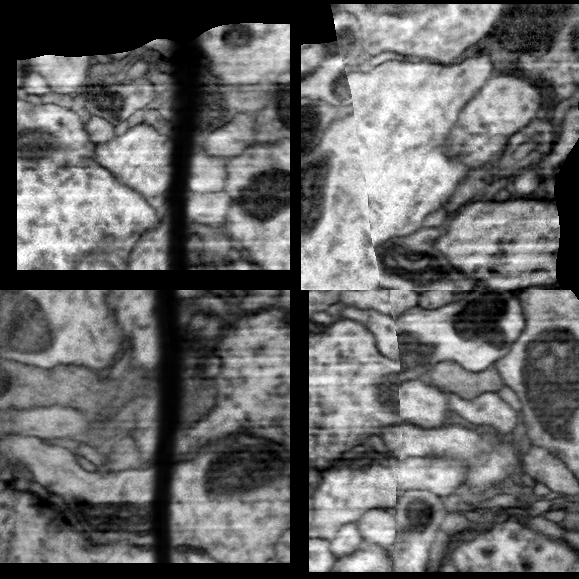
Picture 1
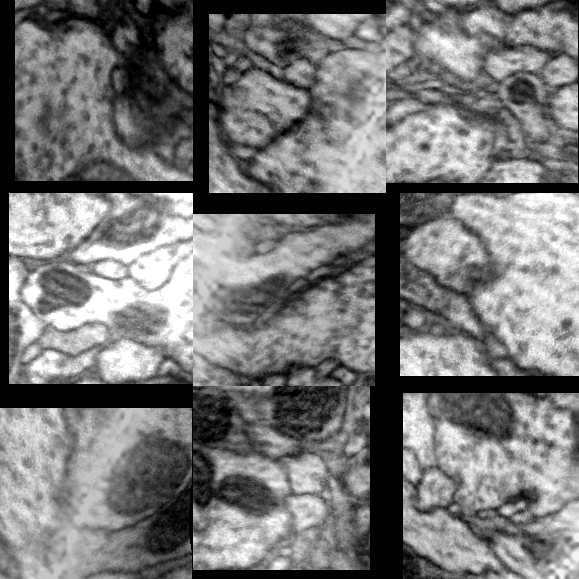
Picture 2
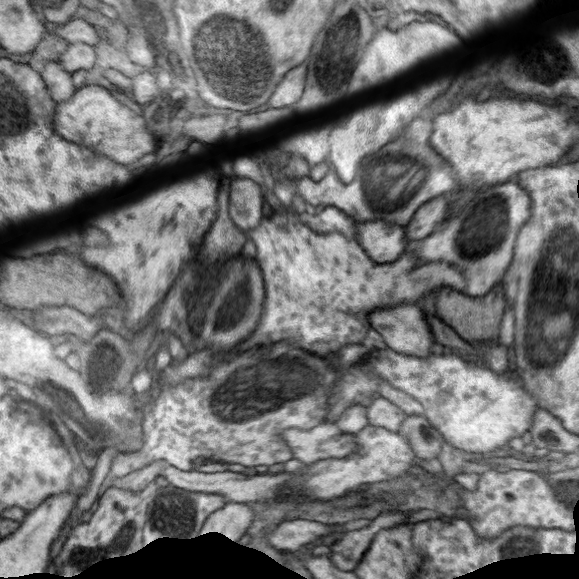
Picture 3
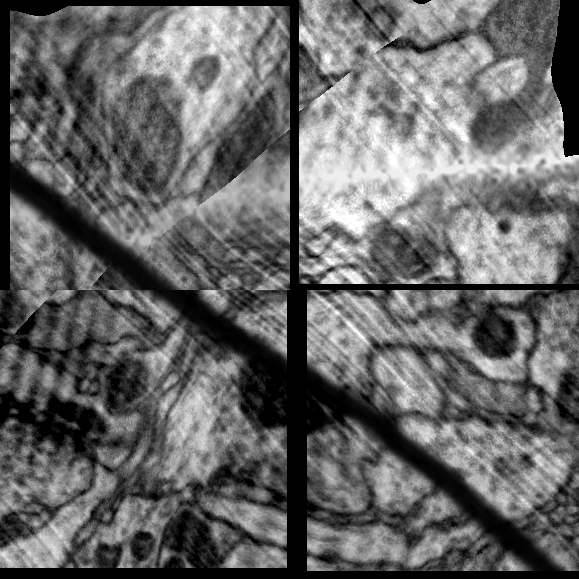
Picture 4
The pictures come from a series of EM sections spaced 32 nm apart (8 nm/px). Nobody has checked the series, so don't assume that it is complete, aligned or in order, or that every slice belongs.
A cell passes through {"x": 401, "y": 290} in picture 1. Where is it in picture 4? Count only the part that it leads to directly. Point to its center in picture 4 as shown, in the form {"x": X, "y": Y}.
{"x": 407, "y": 304}

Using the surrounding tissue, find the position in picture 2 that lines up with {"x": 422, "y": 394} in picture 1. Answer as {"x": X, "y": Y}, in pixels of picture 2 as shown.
{"x": 118, "y": 354}

